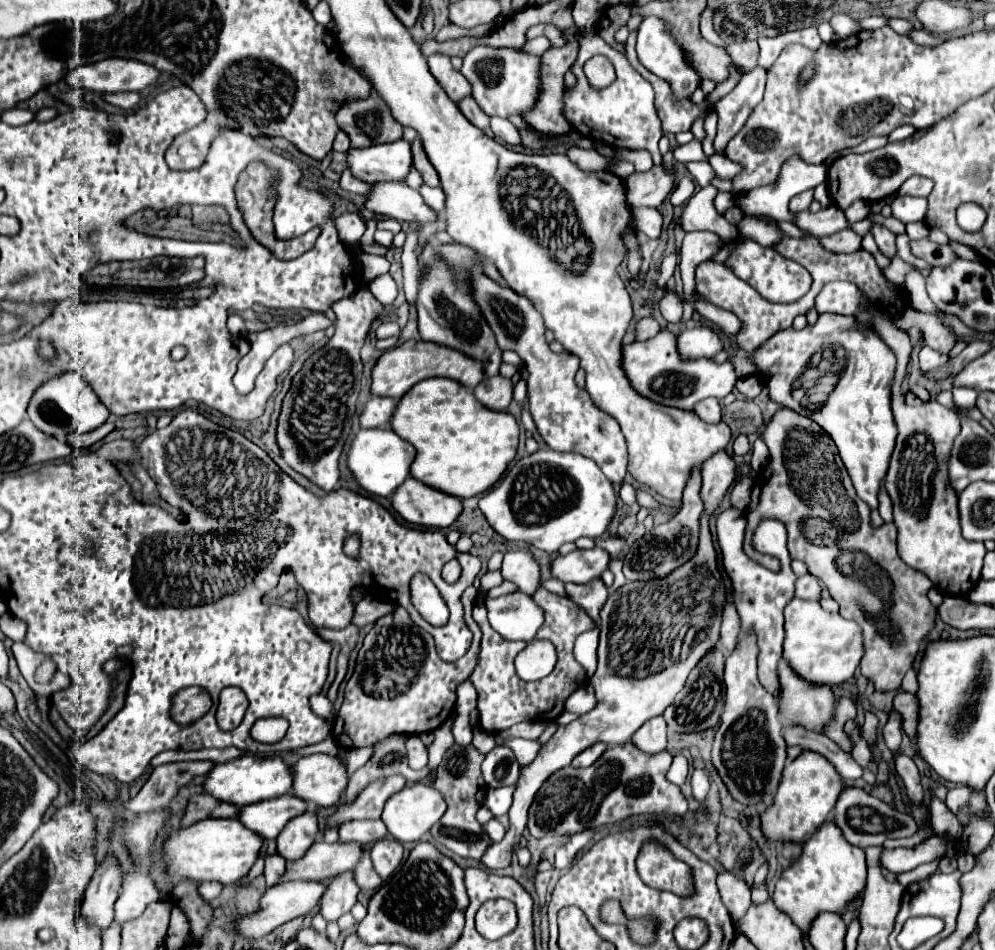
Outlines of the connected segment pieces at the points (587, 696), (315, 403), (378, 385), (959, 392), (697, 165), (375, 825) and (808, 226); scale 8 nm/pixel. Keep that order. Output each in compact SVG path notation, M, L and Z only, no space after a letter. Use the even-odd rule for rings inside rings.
M586 684L584 688L578 688L576 692L572 692L570 696L568 696L568 700L564 702L564 710L568 710L568 712L574 712L574 714L586 714L586 712L590 712L590 708L594 708L594 702L596 702L596 698L594 698L594 688L590 686L590 684Z
M361 284L352 296L334 302L332 310L336 312L336 334L326 346L316 350L292 378L288 392L292 392L294 402L290 408L284 408L282 400L276 426L276 444L280 448L282 460L296 472L304 474L310 482L320 486L324 492L330 492L338 484L338 458L350 434L356 398L360 392L360 348L364 346L372 322L382 312L382 304L378 304L378 300L370 296L366 285Z
M408 340L400 346L394 346L392 350L386 350L372 368L372 384L370 392L372 396L390 396L390 398L402 398L414 384L426 378L444 376L460 382L466 388L474 388L478 382L484 380L480 364L474 364L474 360L466 360L460 352L454 352L452 348L442 348L440 344L430 344L424 340Z
M954 388L954 406L960 408L974 408L978 392L972 392L972 388Z
M686 162L684 166L700 186L708 186L710 180L714 178L714 170L708 162Z
M354 820L350 824L342 824L338 828L340 842L360 842L370 844L388 836L382 820Z
M834 206L820 210L818 214L812 214L806 210L806 212L798 212L796 216L798 216L796 218L798 228L808 230L814 236L828 236L828 234L836 234L840 230L850 228L850 222L846 220L844 212L840 208L834 208Z

